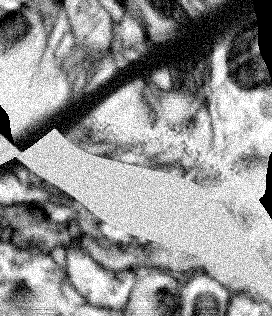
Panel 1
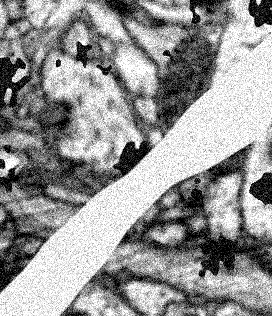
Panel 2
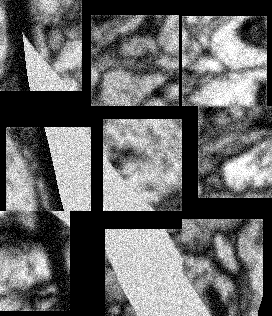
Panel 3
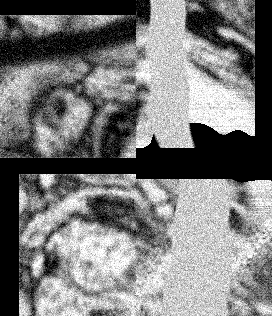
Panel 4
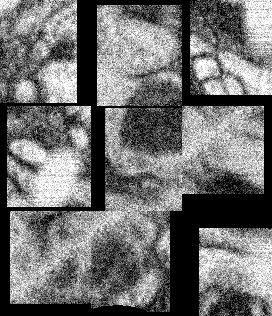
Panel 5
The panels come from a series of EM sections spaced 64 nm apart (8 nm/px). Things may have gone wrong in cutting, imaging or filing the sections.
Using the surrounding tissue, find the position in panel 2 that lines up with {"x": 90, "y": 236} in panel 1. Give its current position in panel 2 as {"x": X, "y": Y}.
{"x": 130, "y": 245}

